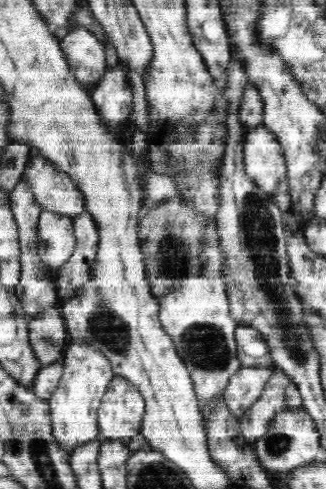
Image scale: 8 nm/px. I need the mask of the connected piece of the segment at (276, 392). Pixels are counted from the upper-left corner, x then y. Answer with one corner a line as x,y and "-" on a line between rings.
276,368
266,383
262,396
254,402
247,414
239,419
238,426
247,442
253,443
264,436
274,418
287,409
285,394
291,382
291,378
284,371

